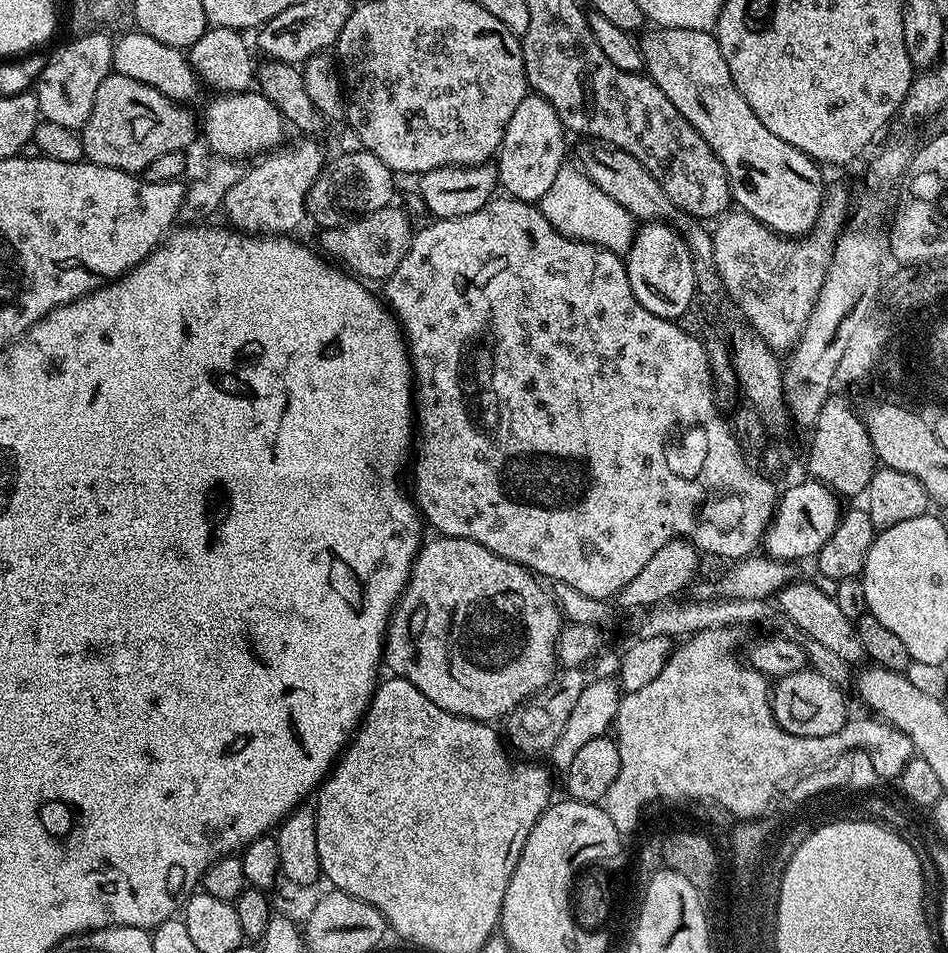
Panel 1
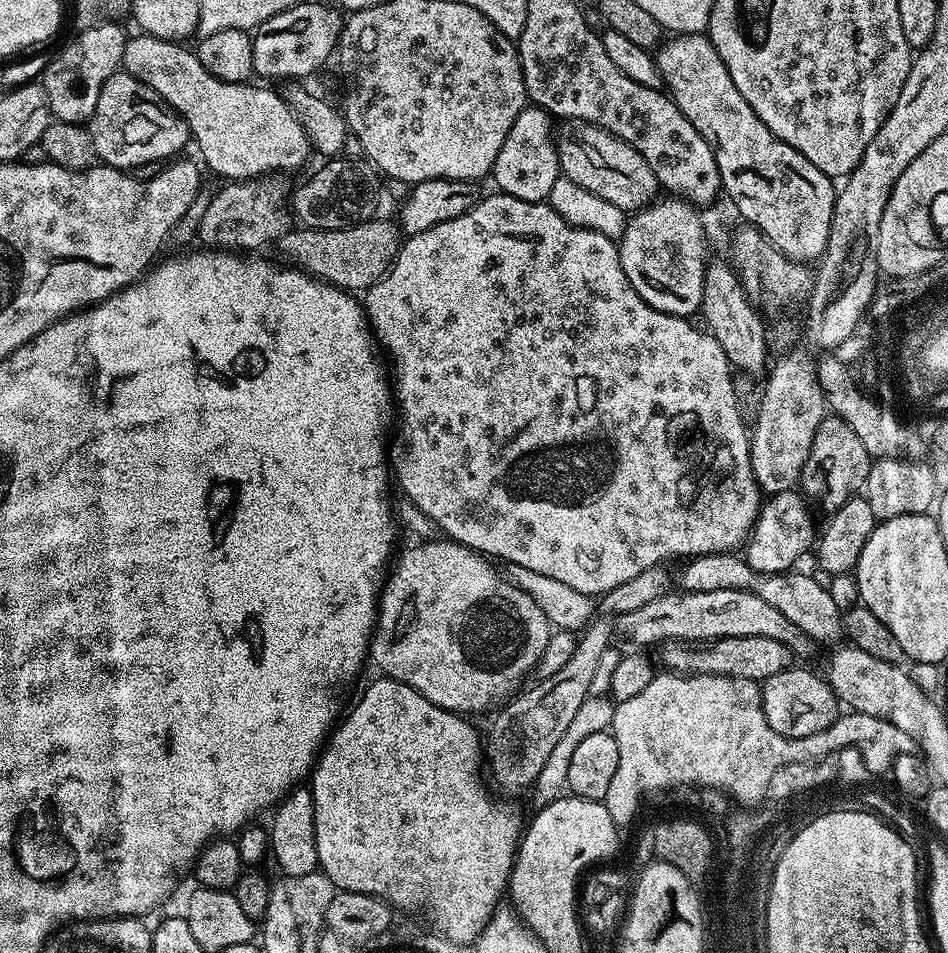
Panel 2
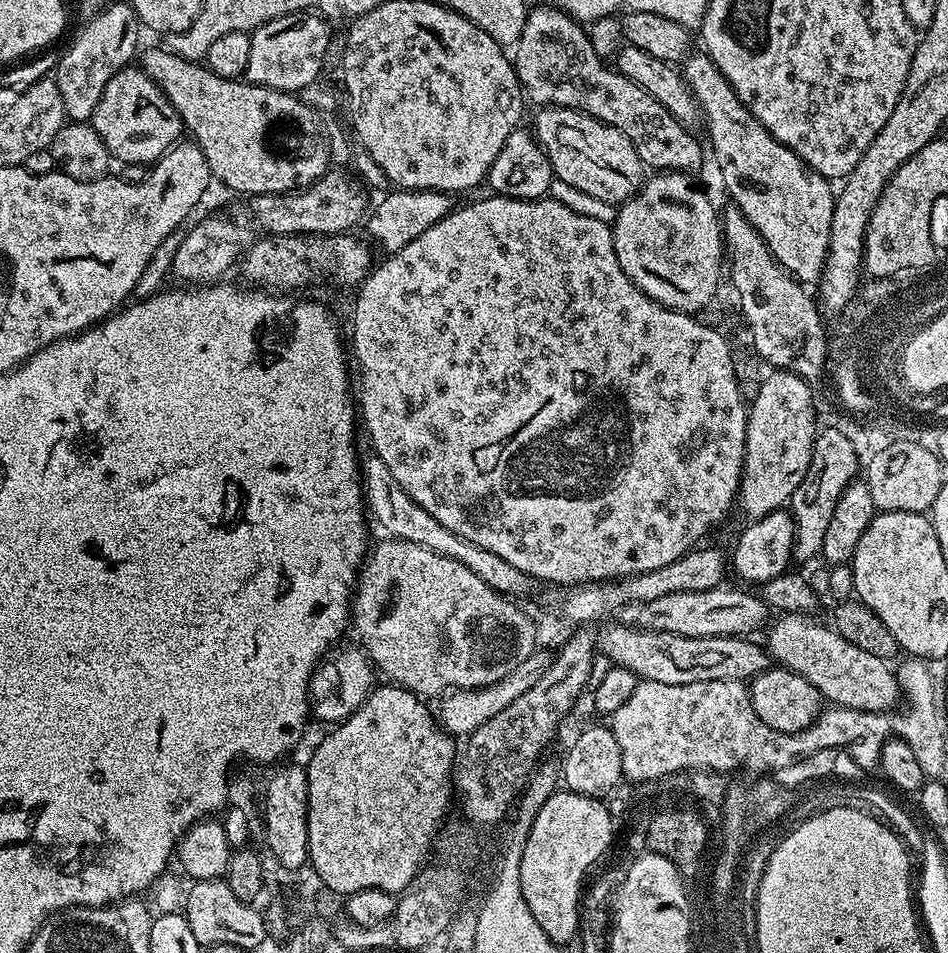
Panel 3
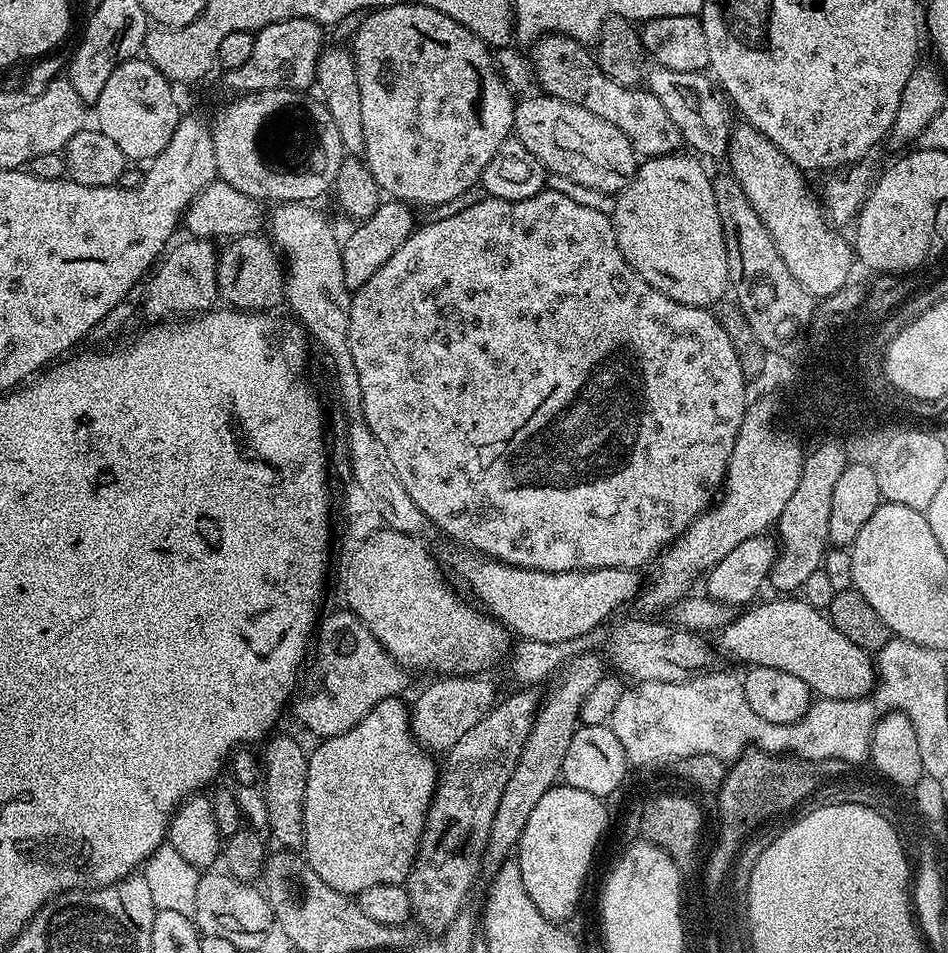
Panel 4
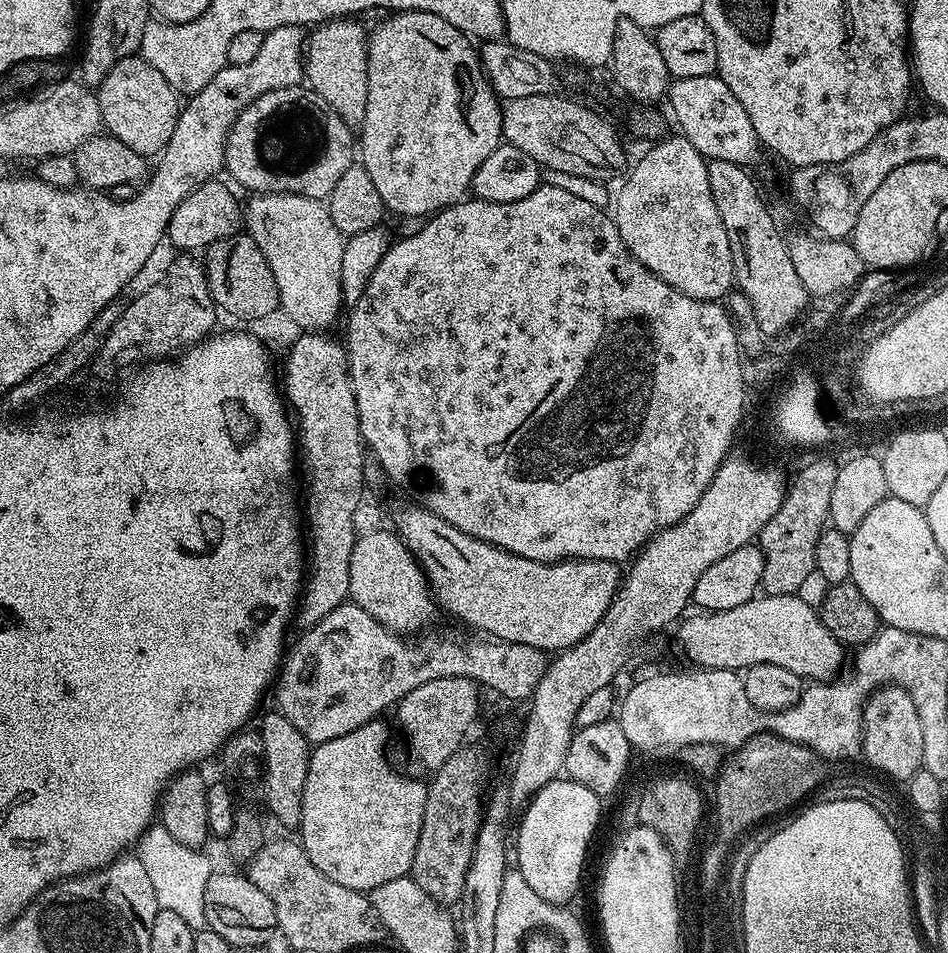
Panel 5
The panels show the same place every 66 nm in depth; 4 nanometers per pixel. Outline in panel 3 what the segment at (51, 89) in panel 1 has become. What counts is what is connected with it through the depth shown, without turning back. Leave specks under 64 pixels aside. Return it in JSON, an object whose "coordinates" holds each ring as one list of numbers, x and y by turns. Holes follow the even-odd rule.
{"coordinates":[[128,2,112,3,109,8,104,8,85,24,88,25,73,38,72,45,65,52,63,50,54,71,58,94,62,94,64,113,72,122,91,121,102,98,102,90,106,90,106,82,110,82,114,74,133,63,137,55,136,43,140,40,140,32,142,33,142,25,136,18,136,11]]}

